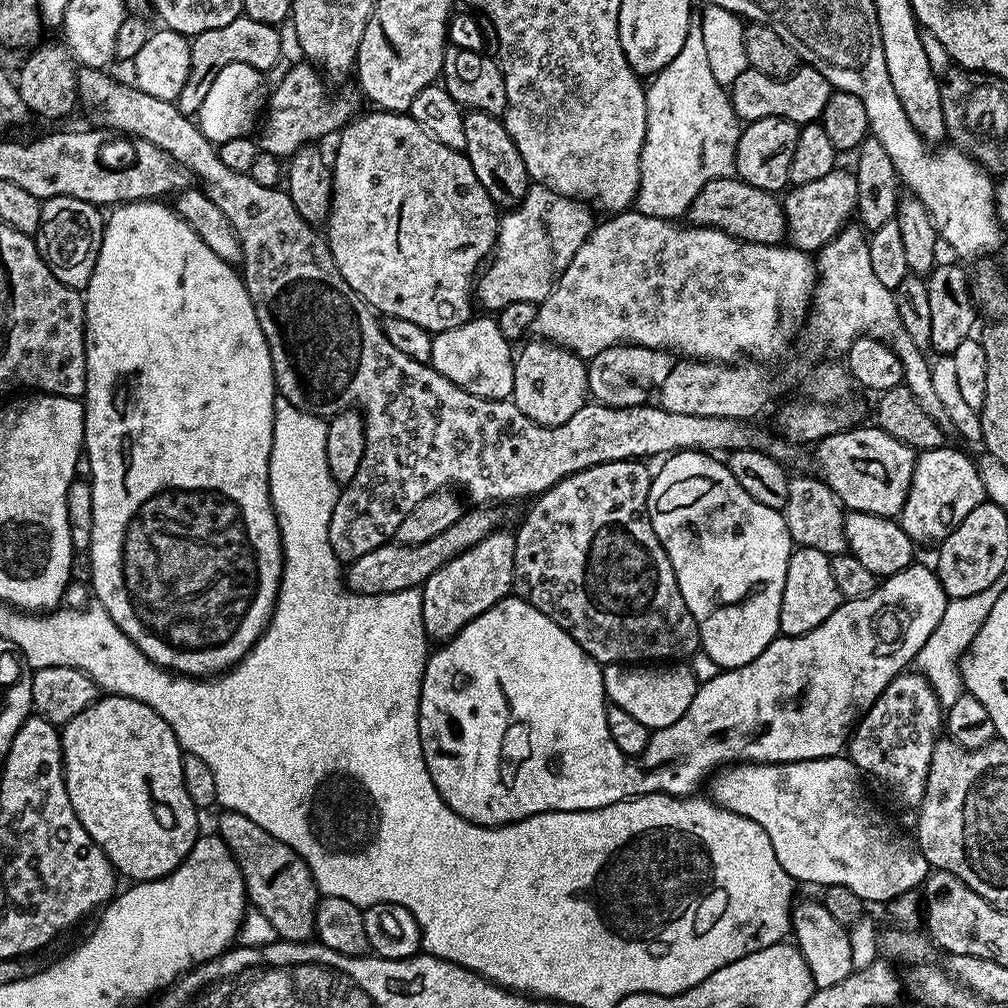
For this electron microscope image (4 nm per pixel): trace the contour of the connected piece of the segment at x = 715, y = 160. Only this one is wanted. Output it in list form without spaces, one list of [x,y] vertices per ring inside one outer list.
[[[701,7],[692,8],[682,49],[645,89],[646,138],[639,160],[640,186],[634,208],[647,217],[683,217],[706,182],[735,173],[742,124],[733,109],[729,91],[711,73],[703,43],[702,12]]]

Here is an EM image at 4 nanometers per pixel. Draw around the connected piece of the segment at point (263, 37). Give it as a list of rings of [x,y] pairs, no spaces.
[[[241,14],[227,26],[218,26],[218,30],[206,30],[191,37],[190,72],[186,74],[182,92],[174,101],[178,110],[182,110],[182,114],[195,117],[215,75],[230,63],[245,63],[261,74],[267,73],[267,68],[274,67],[280,60],[280,31],[275,24],[254,22],[254,18]]]

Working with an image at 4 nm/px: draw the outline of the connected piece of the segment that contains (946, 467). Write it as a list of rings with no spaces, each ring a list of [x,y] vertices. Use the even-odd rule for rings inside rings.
[[[943,446],[928,451],[921,451],[916,458],[910,490],[902,506],[898,523],[906,530],[913,545],[932,544],[939,546],[974,510],[974,506],[985,503],[984,486],[980,470],[975,459],[971,460],[964,452],[956,448]]]

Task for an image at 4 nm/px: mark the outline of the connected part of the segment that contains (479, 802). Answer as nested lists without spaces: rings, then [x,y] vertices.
[[[914,562],[906,570],[902,570],[898,574],[881,579],[877,583],[876,588],[866,598],[858,598],[857,600],[844,600],[838,606],[838,610],[834,610],[834,614],[830,614],[830,618],[826,618],[826,622],[822,622],[814,630],[810,630],[801,636],[786,636],[783,634],[777,635],[768,644],[765,644],[762,654],[758,654],[758,658],[749,660],[746,666],[741,668],[729,668],[727,670],[717,671],[717,676],[712,676],[708,681],[701,683],[696,689],[694,698],[690,702],[690,706],[686,706],[686,714],[682,714],[682,718],[678,718],[678,722],[670,722],[670,726],[665,728],[657,728],[648,737],[648,745],[646,750],[640,756],[624,756],[622,750],[618,750],[618,746],[614,746],[614,738],[610,738],[610,726],[606,726],[606,714],[609,710],[609,705],[606,703],[604,695],[604,674],[601,665],[597,664],[596,660],[590,654],[586,654],[586,650],[582,650],[582,646],[578,646],[578,642],[574,642],[574,638],[570,638],[570,634],[566,634],[566,630],[562,630],[562,626],[558,626],[558,622],[554,622],[546,614],[542,614],[542,610],[538,610],[534,606],[530,606],[530,602],[520,599],[515,594],[509,594],[505,600],[499,600],[494,606],[490,606],[490,610],[486,610],[486,614],[478,614],[478,618],[474,618],[466,626],[462,626],[462,630],[458,630],[456,636],[451,640],[441,643],[440,648],[431,653],[424,667],[424,677],[422,678],[422,686],[420,687],[420,717],[418,718],[418,730],[420,731],[420,741],[422,742],[422,754],[426,762],[426,770],[430,770],[430,778],[434,782],[434,786],[438,790],[438,794],[442,794],[442,798],[446,802],[446,806],[450,806],[450,810],[454,810],[454,814],[458,814],[462,818],[466,818],[472,824],[481,824],[487,828],[499,828],[502,824],[513,824],[519,820],[525,820],[531,816],[537,816],[543,812],[589,812],[595,808],[602,806],[610,806],[619,800],[626,800],[633,796],[645,796],[651,792],[664,792],[668,796],[683,796],[691,797],[693,794],[701,791],[702,785],[715,773],[717,770],[730,764],[785,764],[786,762],[802,762],[803,760],[817,760],[818,758],[826,758],[827,756],[839,756],[845,751],[846,745],[863,713],[869,712],[872,709],[872,703],[878,699],[886,690],[886,686],[901,672],[905,671],[915,661],[918,650],[922,650],[922,646],[926,646],[926,638],[930,638],[930,634],[934,634],[934,626],[938,626],[938,622],[942,622],[942,614],[948,605],[948,595],[942,590],[942,582],[938,582],[935,571],[931,567],[923,568],[920,562]]]

